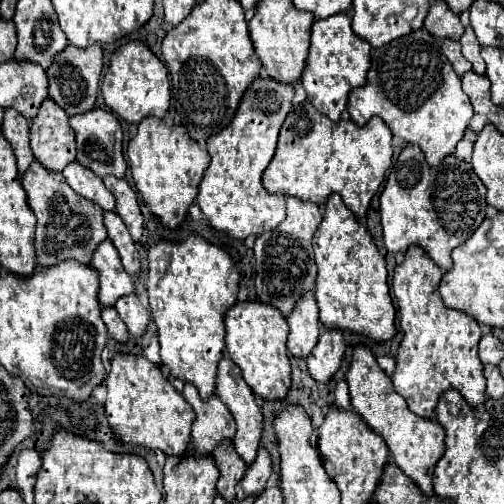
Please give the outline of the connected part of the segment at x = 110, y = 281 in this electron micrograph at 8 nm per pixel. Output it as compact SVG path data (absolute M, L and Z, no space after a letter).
M104 239L94 255L90 265L100 273L100 293L98 299L102 305L114 305L122 295L128 295L134 291L132 277L124 271L118 251L110 239Z

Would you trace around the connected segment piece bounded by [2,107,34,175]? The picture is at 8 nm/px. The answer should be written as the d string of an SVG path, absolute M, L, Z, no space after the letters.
M12 107L6 109L4 123L2 123L2 133L12 143L12 149L14 149L16 161L18 161L20 175L28 169L28 165L34 159L32 149L30 149L30 143L28 143L28 129L30 129L30 125L28 125L28 119L26 117L22 117Z

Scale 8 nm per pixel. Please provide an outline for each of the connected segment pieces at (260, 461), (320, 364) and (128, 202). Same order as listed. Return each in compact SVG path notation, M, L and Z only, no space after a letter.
M258 447L258 455L254 463L246 469L244 477L236 485L236 499L244 499L248 495L258 495L266 487L266 481L272 471L272 459L266 453L266 447Z
M322 329L316 347L306 357L310 375L316 381L330 381L330 377L338 371L344 355L344 337L340 329Z
M114 175L104 177L104 185L114 193L114 197L116 197L116 213L126 223L132 239L140 241L144 219L142 219L142 213L140 213L140 207L138 207L136 191L128 185L126 179L118 179Z

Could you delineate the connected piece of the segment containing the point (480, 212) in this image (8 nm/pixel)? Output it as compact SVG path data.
M406 145L380 195L380 215L384 245L390 253L420 245L442 271L448 271L452 249L462 245L486 217L486 187L468 161L448 155L438 167L428 167L422 161L422 149Z

